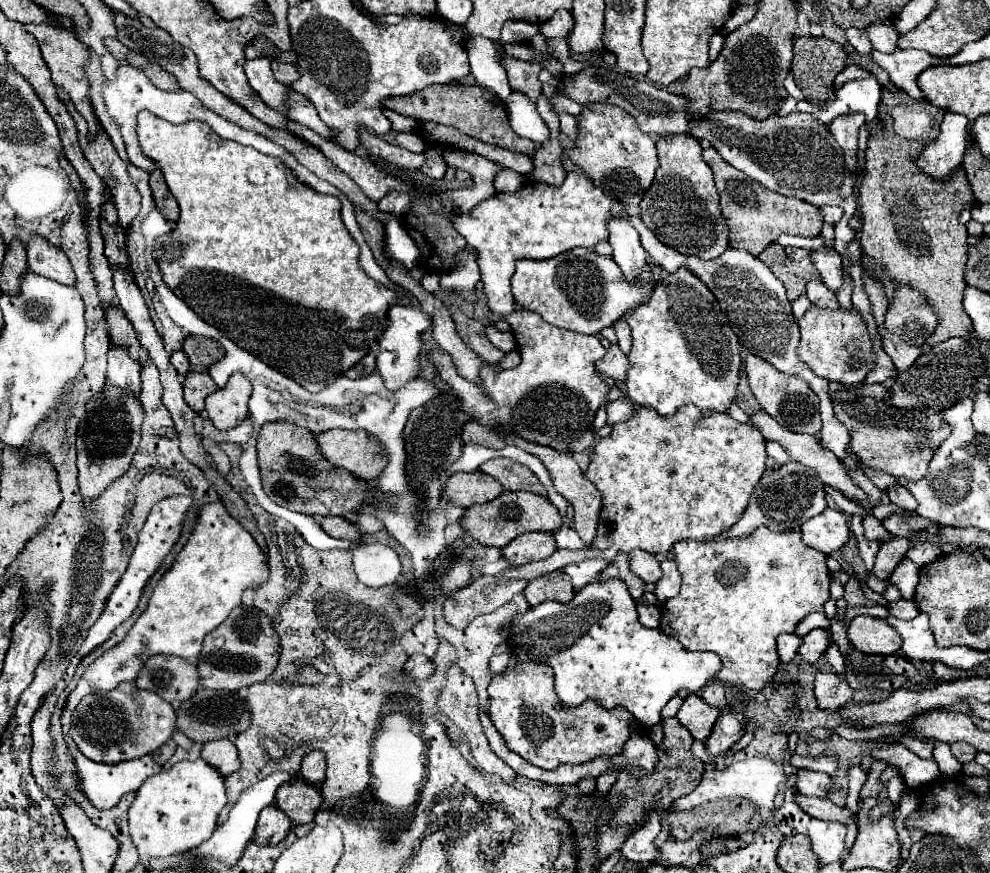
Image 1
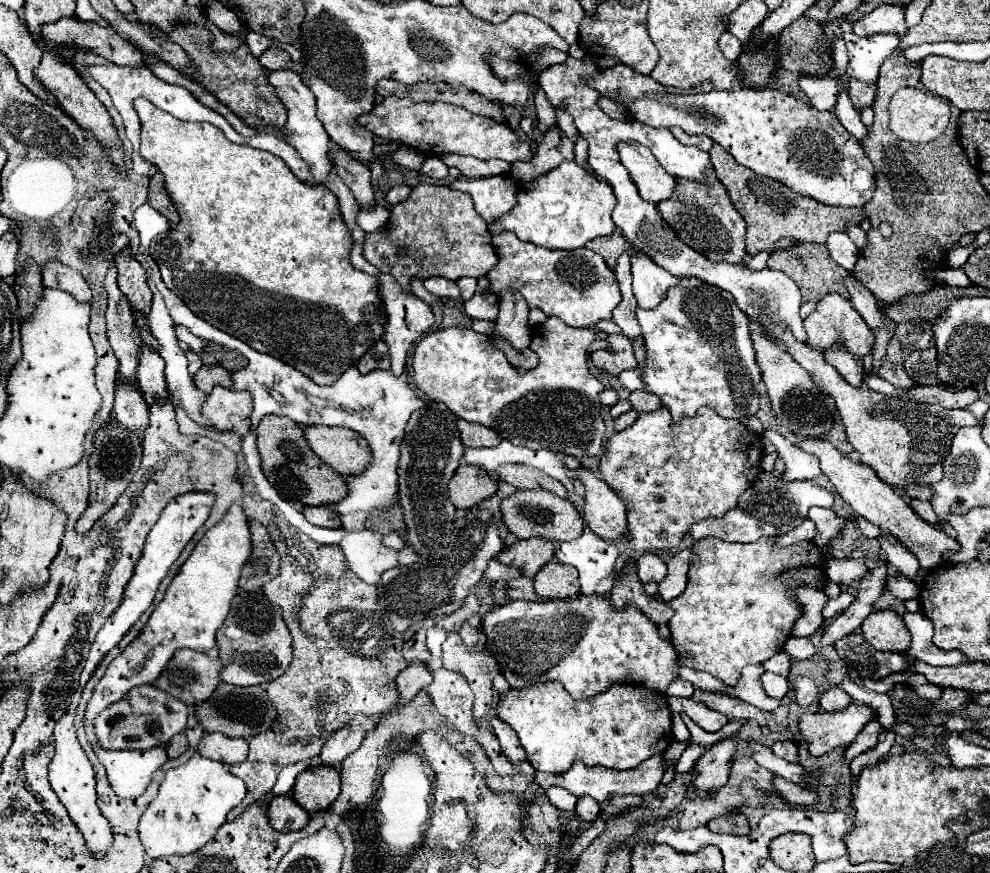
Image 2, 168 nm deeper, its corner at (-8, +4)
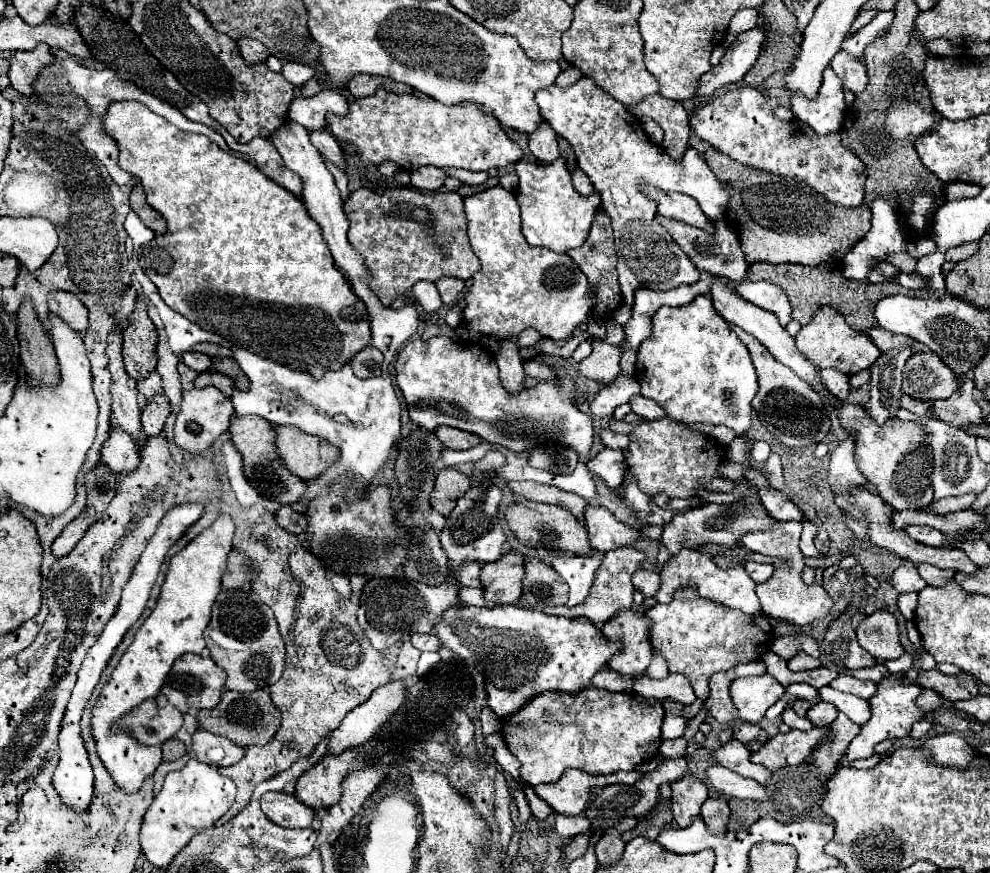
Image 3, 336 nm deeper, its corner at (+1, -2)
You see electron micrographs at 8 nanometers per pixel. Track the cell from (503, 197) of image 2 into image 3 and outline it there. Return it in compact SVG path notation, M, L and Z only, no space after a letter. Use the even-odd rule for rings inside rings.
M491 187L477 195L465 197L465 213L467 213L467 235L475 255L481 259L481 269L473 275L473 285L465 295L467 309L463 309L463 325L477 333L485 335L517 335L519 331L533 327L543 337L553 341L569 339L571 333L589 321L591 309L595 307L595 295L591 295L591 287L587 277L571 261L565 253L555 253L545 247L529 247L523 233L521 233L521 219L519 219L519 205L515 195L503 187Z

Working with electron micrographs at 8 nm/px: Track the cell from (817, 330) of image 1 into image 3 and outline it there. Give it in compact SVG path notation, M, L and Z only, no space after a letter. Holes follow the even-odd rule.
M821 369L821 379L827 387L827 391L831 395L835 395L837 399L845 399L849 395L849 377L843 375L841 371L835 369Z

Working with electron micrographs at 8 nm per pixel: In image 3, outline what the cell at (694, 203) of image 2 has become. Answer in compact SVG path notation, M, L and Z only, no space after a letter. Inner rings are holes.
M657 215L657 221L669 231L669 235L675 239L675 243L683 249L683 253L695 263L695 267L699 271L707 271L719 277L727 277L727 279L735 279L735 281L745 281L747 279L747 261L743 257L743 251L739 247L739 237L735 235L735 231L723 221L723 223L715 223L711 219L713 231L703 231L697 227L691 227L683 221L673 221L669 217L661 217Z

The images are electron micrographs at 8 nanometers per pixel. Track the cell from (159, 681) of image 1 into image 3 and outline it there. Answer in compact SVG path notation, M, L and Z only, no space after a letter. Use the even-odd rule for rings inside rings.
M187 653L187 655L181 655L173 663L173 667L171 667L159 695L155 697L155 701L157 701L159 707L173 705L181 713L187 713L191 709L211 709L211 707L215 707L219 703L225 679L227 679L227 673L223 669L219 669L213 663L213 659L203 659L203 657L195 655L195 653Z

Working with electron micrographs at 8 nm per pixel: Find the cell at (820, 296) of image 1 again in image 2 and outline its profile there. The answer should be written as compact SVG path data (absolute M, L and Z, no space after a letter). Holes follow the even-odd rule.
M828 293L816 305L816 309L804 319L804 329L808 333L806 343L810 347L814 347L814 349L820 349L820 351L828 351L830 347L834 347L834 345L840 343L856 359L862 359L862 357L870 355L872 353L872 347L874 347L874 333L872 333L872 329L868 329L868 325L860 317L860 313L852 307L852 303L848 299L844 299L842 295L838 295L838 293L834 293L834 295Z

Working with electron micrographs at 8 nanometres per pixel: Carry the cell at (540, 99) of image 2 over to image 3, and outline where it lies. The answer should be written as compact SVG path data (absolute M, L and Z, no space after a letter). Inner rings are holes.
M547 121L539 123L539 131L533 131L529 135L529 149L531 153L545 161L547 165L553 163L559 157L559 143L557 143L557 133L549 127Z

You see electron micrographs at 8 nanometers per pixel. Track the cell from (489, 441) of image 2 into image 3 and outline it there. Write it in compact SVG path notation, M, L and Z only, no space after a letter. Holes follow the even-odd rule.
M437 427L435 435L447 449L471 449L483 441L477 435L471 435L467 431L459 431L453 427Z

